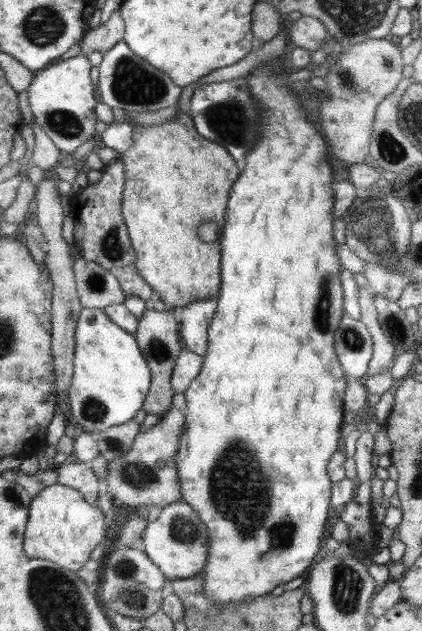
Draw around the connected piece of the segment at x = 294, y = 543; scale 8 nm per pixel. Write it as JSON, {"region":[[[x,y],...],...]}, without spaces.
{"region":[[[272,59],[264,61],[257,67],[254,67],[246,76],[246,84],[249,86],[249,92],[251,96],[259,102],[259,106],[263,108],[261,112],[261,122],[260,126],[260,138],[256,142],[256,146],[246,154],[246,166],[242,170],[242,174],[238,176],[238,180],[234,182],[232,190],[230,192],[230,200],[228,200],[228,210],[226,210],[226,226],[222,228],[222,240],[220,240],[221,246],[221,285],[219,290],[219,296],[217,298],[217,309],[215,310],[214,316],[212,317],[212,322],[210,323],[208,329],[208,344],[207,353],[203,357],[203,365],[200,369],[200,374],[187,386],[184,394],[186,397],[186,415],[184,415],[184,428],[181,434],[181,441],[179,444],[178,454],[175,458],[177,473],[179,476],[180,486],[181,486],[181,496],[184,502],[187,502],[192,506],[192,508],[197,512],[198,518],[206,525],[208,531],[208,558],[206,561],[206,566],[203,568],[201,574],[204,576],[204,590],[206,598],[212,603],[212,606],[228,606],[228,603],[237,603],[242,601],[247,601],[248,599],[256,598],[257,596],[262,596],[264,594],[270,593],[276,586],[290,582],[293,578],[304,574],[304,570],[310,566],[312,559],[318,550],[320,550],[320,544],[322,544],[322,536],[324,536],[324,530],[326,526],[324,522],[328,520],[328,508],[330,508],[330,495],[333,482],[330,480],[329,474],[327,473],[328,461],[332,458],[332,455],[338,450],[338,442],[340,442],[341,429],[344,426],[342,420],[344,419],[344,408],[343,408],[343,398],[346,392],[348,378],[345,376],[341,362],[338,360],[337,354],[334,350],[334,333],[337,332],[339,327],[343,310],[344,293],[340,282],[340,262],[338,262],[337,253],[337,243],[334,241],[334,235],[332,235],[332,223],[335,218],[332,214],[332,209],[334,209],[334,194],[332,192],[332,168],[318,168],[320,162],[324,158],[328,158],[328,146],[322,138],[322,134],[316,130],[316,126],[308,120],[306,112],[302,110],[302,106],[298,104],[296,100],[296,95],[290,88],[290,84],[285,83],[283,76],[284,64],[286,60],[282,59],[272,62]]]}

